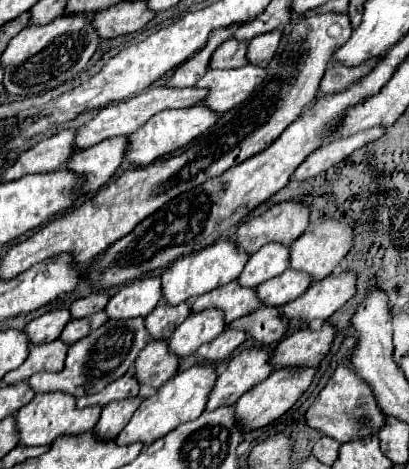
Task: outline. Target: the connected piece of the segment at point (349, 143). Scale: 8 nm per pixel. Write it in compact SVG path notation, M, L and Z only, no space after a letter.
M373 128L373 130L367 130L367 132L355 134L351 138L345 138L345 140L335 140L335 142L323 144L321 148L317 148L315 152L311 152L301 162L301 166L297 166L297 170L293 172L291 178L295 178L295 180L307 180L307 178L313 178L315 174L325 172L327 168L335 166L337 162L341 162L343 158L347 158L357 148L365 146L367 142L373 142L373 140L381 138L383 132L385 132L383 128Z

